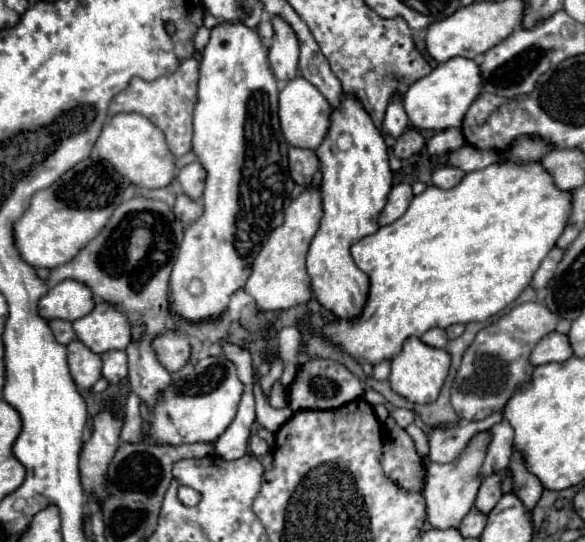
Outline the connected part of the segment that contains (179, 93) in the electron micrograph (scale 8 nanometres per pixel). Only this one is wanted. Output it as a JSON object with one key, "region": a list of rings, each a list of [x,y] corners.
{"region":[[[195,58],[185,60],[177,72],[157,78],[153,82],[133,78],[129,82],[129,86],[111,100],[109,116],[115,116],[119,112],[137,112],[137,114],[147,116],[157,128],[163,130],[171,152],[179,158],[192,149],[193,111],[197,82],[199,82],[199,62]]]}

